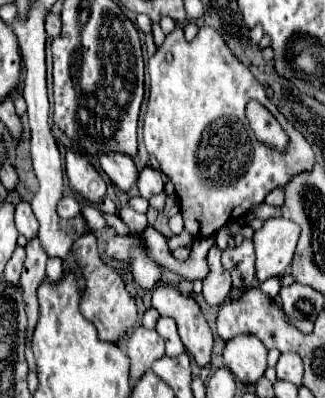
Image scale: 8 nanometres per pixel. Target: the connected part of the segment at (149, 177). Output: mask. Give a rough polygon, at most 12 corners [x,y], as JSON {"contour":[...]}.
{"contour":[[153,166],[139,172],[137,190],[143,198],[163,192],[163,174]]}

